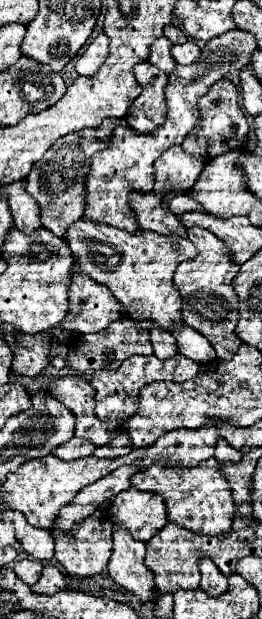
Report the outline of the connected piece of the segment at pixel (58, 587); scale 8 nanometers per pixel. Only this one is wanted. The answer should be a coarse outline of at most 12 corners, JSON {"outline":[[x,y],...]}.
{"outline":[[45,566],[31,586],[35,594],[57,594],[67,588],[67,578]]}

